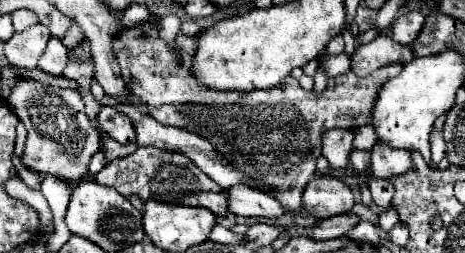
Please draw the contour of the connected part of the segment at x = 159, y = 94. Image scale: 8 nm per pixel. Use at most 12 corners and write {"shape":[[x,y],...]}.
{"shape":[[197,36],[111,40],[159,124],[207,138],[291,214],[323,132],[369,124],[403,68],[223,92],[191,78]]}

